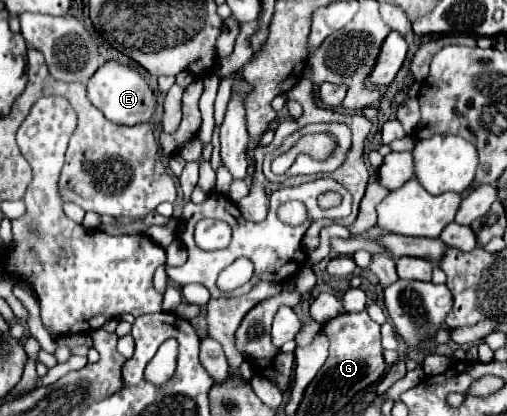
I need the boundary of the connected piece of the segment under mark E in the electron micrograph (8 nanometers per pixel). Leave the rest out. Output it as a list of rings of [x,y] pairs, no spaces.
[[[105,62],[87,82],[87,96],[95,108],[99,108],[107,120],[115,124],[125,124],[125,126],[135,126],[139,122],[147,122],[153,112],[155,112],[155,94],[147,86],[145,78],[123,64],[117,62]]]

